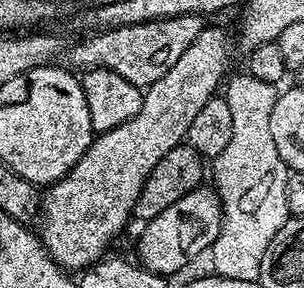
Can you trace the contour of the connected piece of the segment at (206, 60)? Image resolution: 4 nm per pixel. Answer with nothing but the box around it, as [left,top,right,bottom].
[39,30,230,272]

